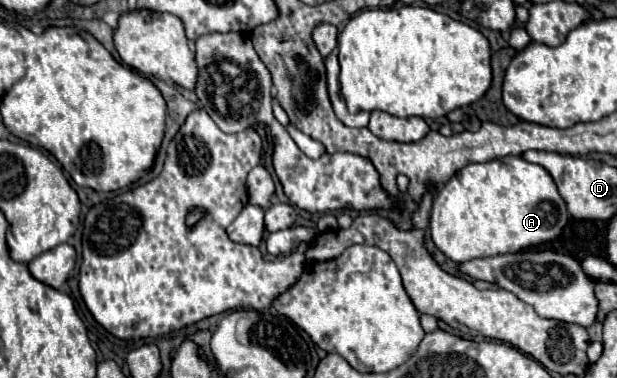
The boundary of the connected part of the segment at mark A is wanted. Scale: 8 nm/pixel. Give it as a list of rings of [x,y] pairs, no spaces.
[[[502,157],[488,163],[466,165],[458,171],[434,199],[430,213],[430,235],[436,247],[454,263],[466,263],[476,257],[492,257],[502,253],[518,253],[522,249],[552,241],[568,223],[566,203],[560,197],[552,177],[540,165],[528,163],[522,157]]]

